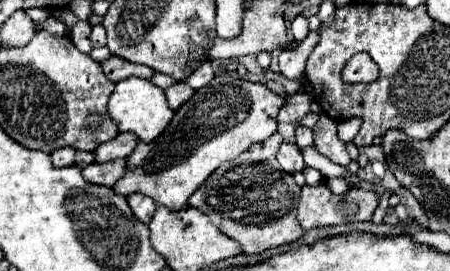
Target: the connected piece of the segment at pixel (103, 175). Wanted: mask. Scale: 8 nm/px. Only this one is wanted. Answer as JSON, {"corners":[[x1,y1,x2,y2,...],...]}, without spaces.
{"corners":[[119,158,119,160,111,160,111,162,103,162,103,164,89,164,83,168,83,176,87,178,87,182,93,184,103,184,103,186,115,186,115,182,125,174,127,170,127,158]]}

